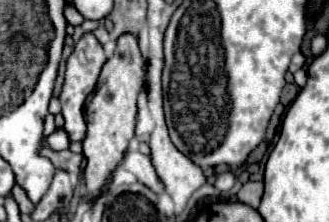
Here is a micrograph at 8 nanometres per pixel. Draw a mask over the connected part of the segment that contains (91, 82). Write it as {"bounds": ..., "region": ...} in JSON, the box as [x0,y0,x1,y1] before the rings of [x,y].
{"bounds":[59,32,107,142],"region":[[[87,32],[87,34],[81,36],[81,40],[75,44],[73,54],[71,54],[69,60],[67,60],[67,66],[65,66],[65,82],[63,82],[59,100],[61,100],[61,104],[63,104],[61,114],[63,114],[63,118],[65,118],[63,130],[69,134],[69,140],[71,140],[71,142],[81,140],[81,138],[85,136],[83,104],[85,104],[87,96],[93,92],[105,60],[107,60],[107,56],[105,56],[105,52],[103,52],[103,46],[101,46],[101,42],[99,42],[91,32]]]}

